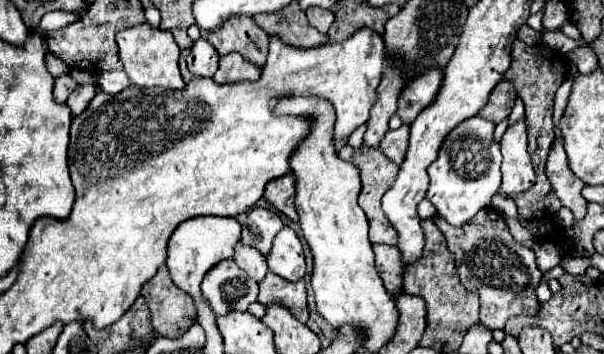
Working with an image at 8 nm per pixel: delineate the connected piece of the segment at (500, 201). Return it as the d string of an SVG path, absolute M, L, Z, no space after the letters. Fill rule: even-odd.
M496 193L496 197L492 199L492 209L496 209L504 219L508 219L508 217L516 219L516 215L518 215L514 201L510 201L508 197L502 197L500 193Z

